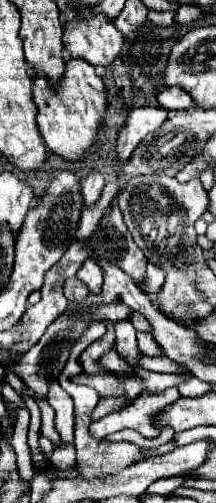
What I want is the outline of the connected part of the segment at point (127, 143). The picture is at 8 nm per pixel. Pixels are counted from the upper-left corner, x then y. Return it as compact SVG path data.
M139 106L129 112L125 126L117 134L117 164L125 164L135 150L135 146L147 136L149 132L155 132L159 128L169 112L157 108L157 106Z

